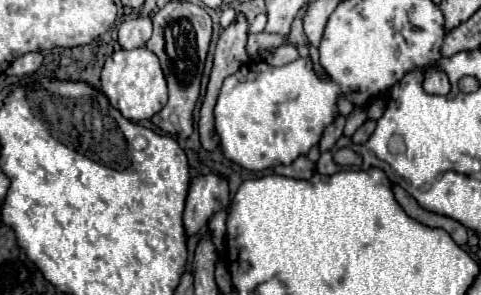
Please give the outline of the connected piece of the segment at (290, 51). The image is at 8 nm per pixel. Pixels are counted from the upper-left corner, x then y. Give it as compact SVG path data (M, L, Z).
M283 44L283 46L279 46L277 50L273 50L273 52L265 58L265 62L269 62L271 66L285 66L285 64L297 60L297 58L299 58L297 46L293 46L293 44Z

